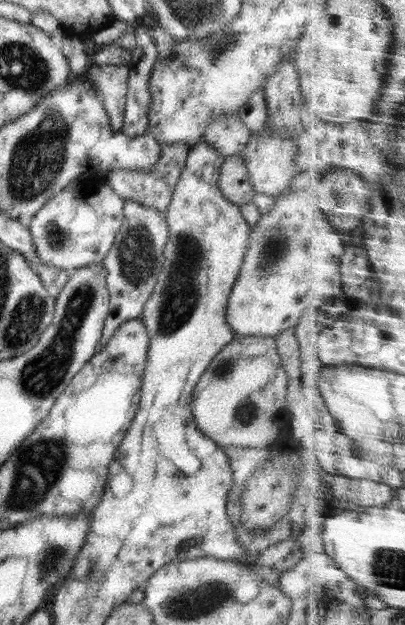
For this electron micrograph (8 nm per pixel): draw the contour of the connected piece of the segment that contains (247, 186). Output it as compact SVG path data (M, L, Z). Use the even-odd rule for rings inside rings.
M241 154L224 157L218 187L222 195L235 206L241 207L253 201L254 188L250 183L247 167Z

